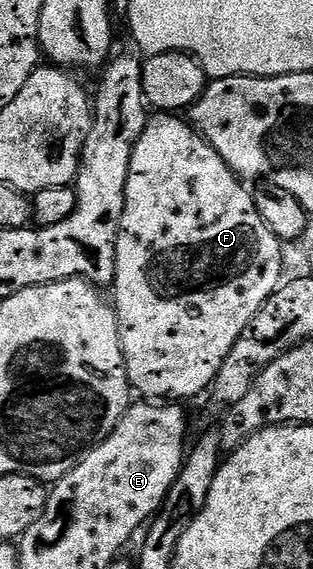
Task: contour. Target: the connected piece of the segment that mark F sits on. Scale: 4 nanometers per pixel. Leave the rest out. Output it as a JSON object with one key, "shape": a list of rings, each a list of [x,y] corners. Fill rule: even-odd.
{"shape":[[[155,114],[148,119],[141,138],[133,146],[133,158],[129,158],[129,174],[125,186],[125,210],[121,214],[119,233],[115,239],[115,300],[113,307],[117,326],[119,327],[119,345],[123,351],[123,361],[127,371],[127,381],[132,389],[139,392],[140,397],[150,398],[155,402],[184,402],[198,392],[206,393],[210,389],[215,376],[221,370],[221,362],[233,350],[237,338],[241,338],[243,331],[253,322],[253,318],[263,308],[269,297],[278,292],[283,276],[283,248],[284,245],[265,226],[261,214],[255,205],[255,197],[249,191],[248,185],[234,170],[227,165],[213,150],[213,146],[205,137],[195,131],[194,127],[179,114]]]}

